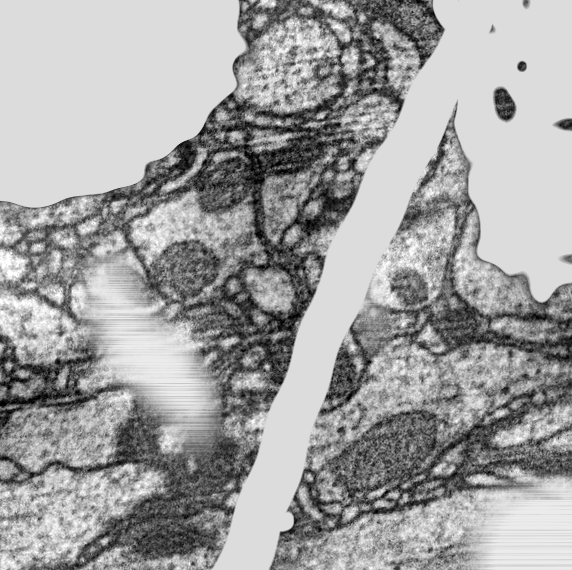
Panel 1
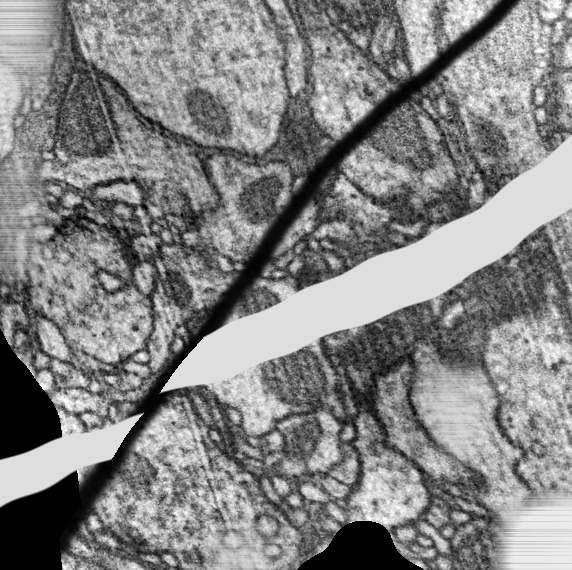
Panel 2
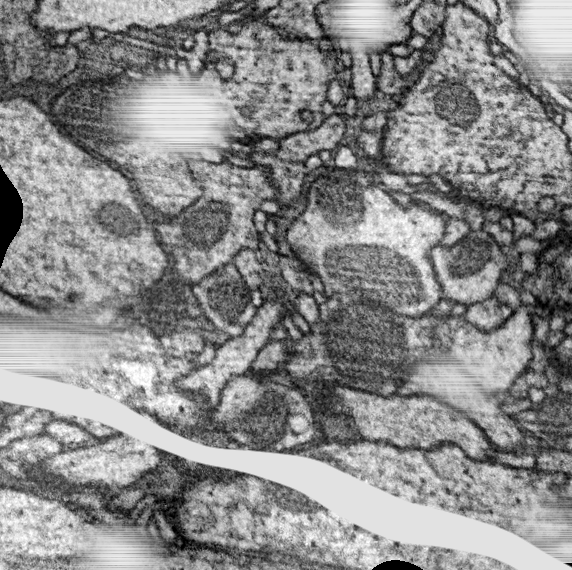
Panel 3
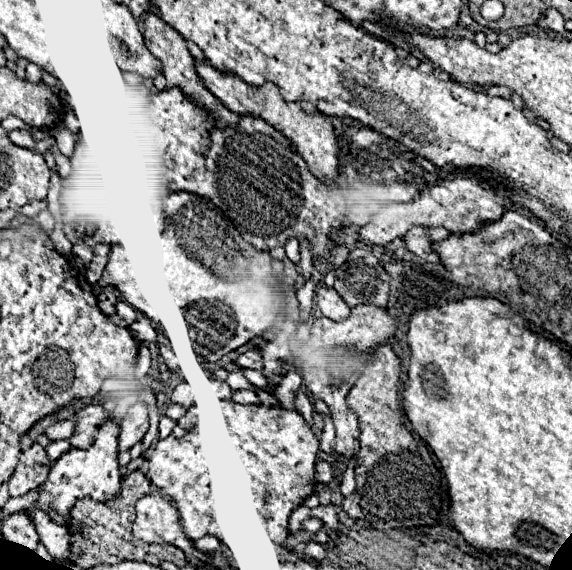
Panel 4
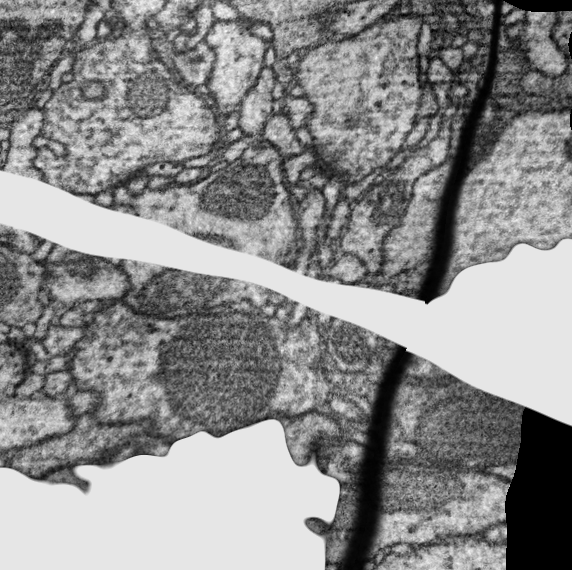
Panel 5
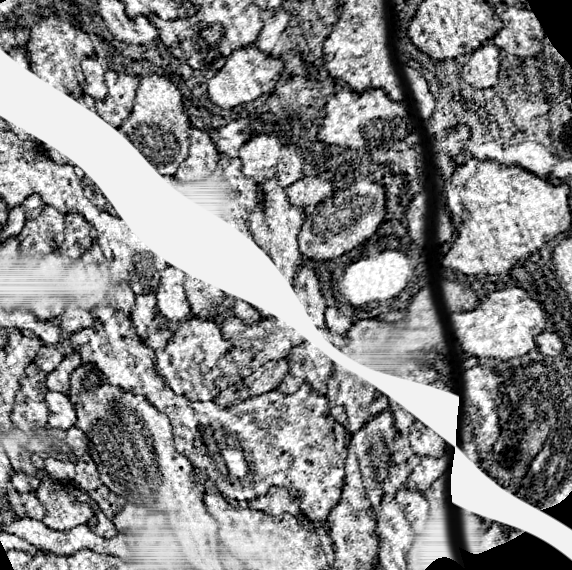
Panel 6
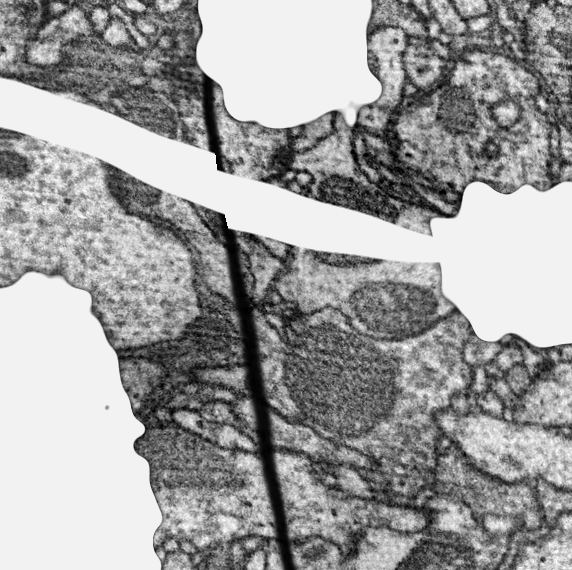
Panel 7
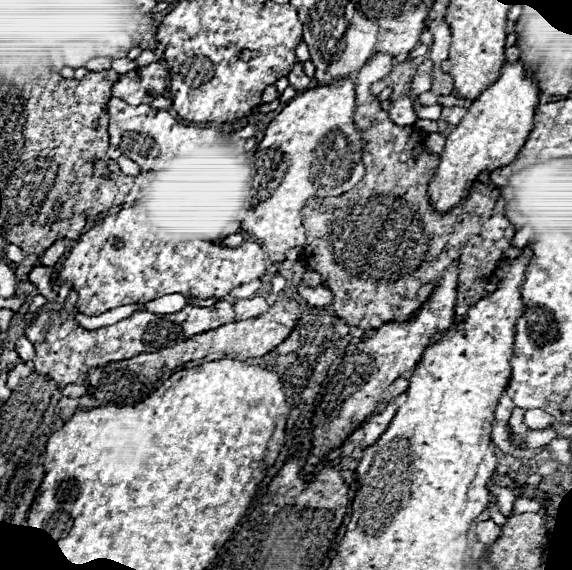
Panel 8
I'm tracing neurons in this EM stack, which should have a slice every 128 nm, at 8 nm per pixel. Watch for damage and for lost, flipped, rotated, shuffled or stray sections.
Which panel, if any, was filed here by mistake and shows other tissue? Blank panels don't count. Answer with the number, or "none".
6

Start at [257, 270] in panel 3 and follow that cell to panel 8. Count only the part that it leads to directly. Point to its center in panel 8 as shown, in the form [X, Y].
[253, 308]

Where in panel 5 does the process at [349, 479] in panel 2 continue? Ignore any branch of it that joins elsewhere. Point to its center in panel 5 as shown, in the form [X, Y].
[59, 341]

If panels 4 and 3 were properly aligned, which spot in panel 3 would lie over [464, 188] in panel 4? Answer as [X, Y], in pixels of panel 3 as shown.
[177, 426]

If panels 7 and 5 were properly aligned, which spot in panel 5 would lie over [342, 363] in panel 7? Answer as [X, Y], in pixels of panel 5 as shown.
[224, 343]

